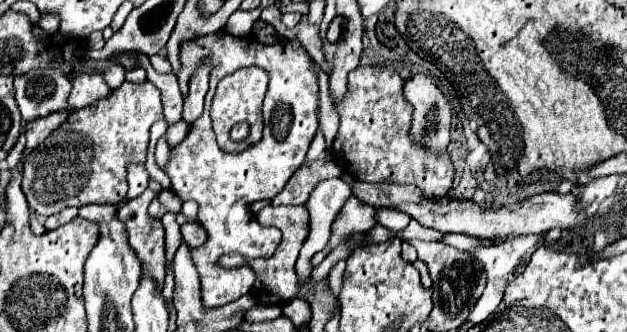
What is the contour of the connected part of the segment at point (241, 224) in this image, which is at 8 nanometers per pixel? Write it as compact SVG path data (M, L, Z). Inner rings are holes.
M224 29L208 37L188 41L186 45L182 43L178 57L182 67L176 77L182 99L186 99L188 95L188 81L192 77L192 71L196 71L196 67L208 57L212 61L212 71L204 113L190 125L184 141L170 151L170 159L164 171L172 181L174 193L182 201L192 199L198 203L198 223L206 229L208 237L204 245L192 249L192 261L200 275L204 305L222 307L250 291L250 285L254 283L254 273L250 273L250 269L246 267L228 271L220 269L216 265L218 257L224 253L242 253L250 259L270 257L282 239L282 233L278 233L280 229L260 225L248 205L260 199L272 199L286 185L288 177L292 177L296 167L302 165L308 147L318 131L318 75L312 69L310 55L302 49L294 49L292 41L262 45L252 37L234 37ZM252 65L268 71L270 77L266 99L262 105L262 139L240 153L226 153L214 141L210 117L212 99L222 77Z

